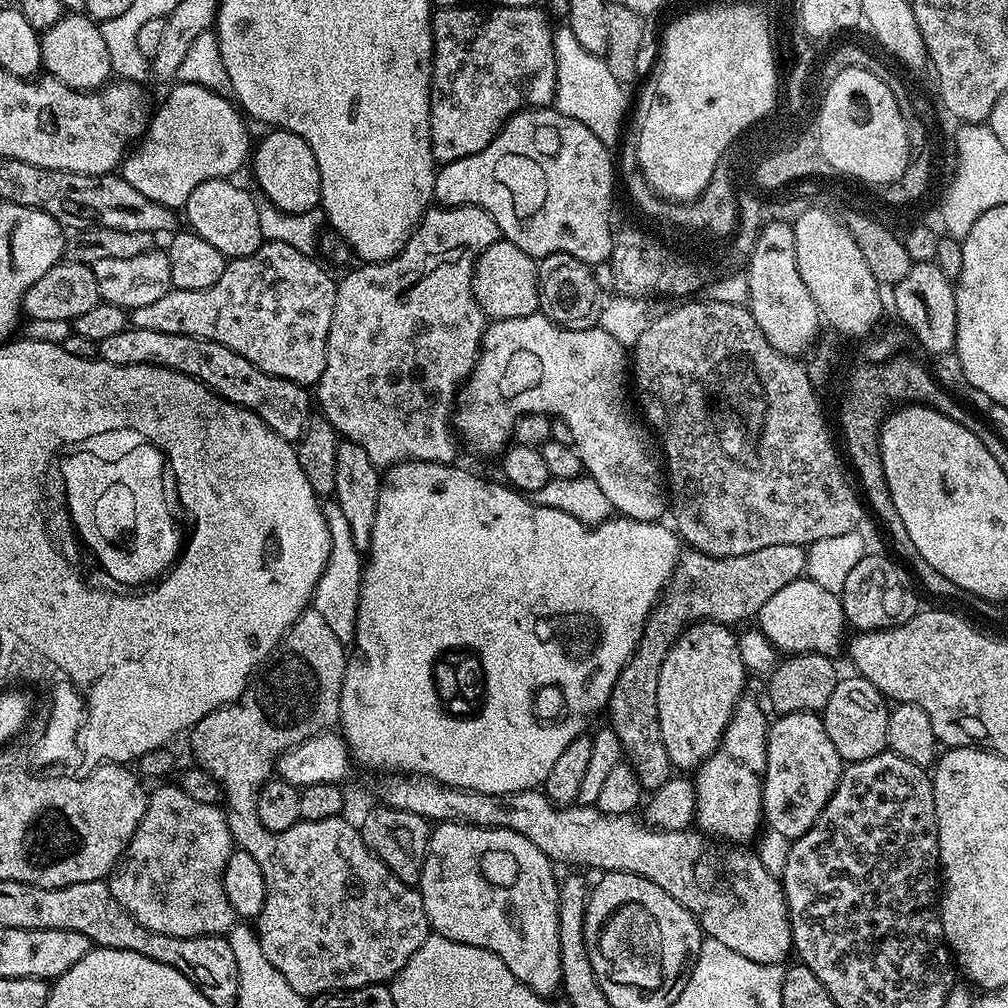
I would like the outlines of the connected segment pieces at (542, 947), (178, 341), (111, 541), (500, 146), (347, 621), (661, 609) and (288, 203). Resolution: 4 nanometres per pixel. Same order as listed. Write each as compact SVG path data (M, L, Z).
M437 823L431 829L428 837L428 849L418 885L422 906L426 906L428 927L435 935L442 938L450 938L454 942L462 942L466 946L478 946L482 950L490 950L494 954L498 954L498 958L502 958L502 962L506 962L506 966L510 966L510 974L514 974L514 978L518 978L526 986L530 986L530 990L534 990L539 996L551 997L551 992L555 988L557 991L561 987L560 979L562 978L560 943L558 942L558 898L560 897L560 890L558 876L552 873L552 868L554 869L553 861L549 860L546 854L542 854L542 850L538 850L538 846L534 846L534 842L530 842L530 838L522 838L522 834L518 834L509 828L479 828L473 824Z
M130 326L122 330L122 334L113 334L102 341L98 356L114 366L153 364L186 374L199 384L205 384L211 392L217 392L223 400L258 414L258 418L262 418L262 422L266 422L270 430L293 442L299 441L304 427L308 424L310 392L305 385L266 374L258 370L258 366L242 358L242 354L234 354L234 350L218 342L210 342L197 336L162 334L162 330L142 330Z
M139 442L129 452L121 454L117 460L103 460L92 452L72 450L64 461L61 459L60 480L68 495L68 516L76 527L84 544L96 555L98 563L112 580L120 584L140 584L148 586L160 579L176 563L182 551L182 532L176 529L172 508L168 505L170 492L164 489L166 480L166 461L164 453L153 444Z
M545 106L543 108L525 108L516 112L500 129L500 133L478 154L470 154L466 158L458 158L454 162L443 165L437 171L436 181L434 182L434 200L437 205L445 208L457 208L463 204L478 206L498 222L501 237L509 240L518 250L522 250L527 256L533 258L543 258L550 254L570 254L578 258L581 262L589 266L603 264L611 261L612 250L614 247L614 223L612 224L612 191L618 188L618 176L612 173L612 156L609 145L604 144L595 136L593 130L588 130L586 126L574 118L567 117L566 114L557 111L555 107Z
M328 500L323 503L322 510L330 532L331 552L327 565L316 583L312 608L321 614L326 626L339 641L350 644L355 641L356 636L357 600L360 597L364 562L361 551L354 546L350 526L347 525L342 508L334 500Z
M783 544L782 546L762 546L762 550L754 550L750 554L738 554L737 556L727 556L726 558L714 558L710 554L702 554L701 552L697 552L695 550L681 551L680 558L676 562L676 569L674 569L672 571L672 579L669 580L669 582L668 582L668 587L665 588L663 592L661 592L659 600L657 600L656 605L652 607L652 613L646 618L646 622L644 623L644 629L642 630L642 634L640 635L640 637L638 638L638 642L636 643L636 649L634 650L631 658L628 659L628 661L626 662L626 666L618 674L618 678L614 682L614 690L610 694L610 698L608 699L608 706L606 709L607 715L609 715L609 714L612 715L612 720L610 720L610 726L614 730L614 734L618 734L618 742L620 743L620 747L622 749L623 755L626 757L627 763L631 764L633 772L636 773L636 779L640 781L641 789L655 790L655 789L660 788L664 783L667 782L667 780L673 775L673 772L674 772L672 763L670 762L670 758L666 754L666 746L662 742L662 726L658 722L658 674L662 674L662 662L666 658L666 654L670 650L670 646L672 646L674 644L674 642L680 636L680 633L684 631L684 629L686 627L686 622L695 622L698 620L712 620L712 621L714 621L715 624L727 624L729 626L737 626L736 624L741 623L740 625L743 625L745 622L748 622L748 621L743 622L743 620L748 620L751 618L751 616L758 615L760 611L761 611L760 612L760 615L761 615L761 613L763 613L765 611L765 609L767 609L769 607L769 605L771 605L772 599L774 598L774 594L778 594L778 590L782 590L782 586L790 586L790 582L794 582L795 580L801 579L801 577L803 577L805 575L805 572L806 572L806 552L805 552L805 549L803 547L801 547L801 545L799 545L799 544Z
M285 128L268 130L268 133L260 140L260 145L255 145L250 156L250 168L256 175L256 184L264 191L264 196L269 205L283 212L311 212L320 203L320 175L318 174L318 158L314 158L314 150L306 146L298 134L288 132Z

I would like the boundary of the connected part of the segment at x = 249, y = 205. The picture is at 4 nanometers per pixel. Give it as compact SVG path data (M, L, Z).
M232 178L202 182L202 186L190 190L190 198L186 198L182 209L182 216L188 219L187 227L206 238L206 242L215 246L225 258L249 256L265 243L258 222L261 205L246 189L239 188L236 182Z

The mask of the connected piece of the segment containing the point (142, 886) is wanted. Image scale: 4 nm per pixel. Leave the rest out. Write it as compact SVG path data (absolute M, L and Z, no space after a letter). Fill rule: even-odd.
M172 782L151 789L142 822L138 822L138 830L134 830L126 850L107 877L108 889L121 908L127 910L136 923L146 926L148 932L174 938L224 936L238 920L224 893L226 862L234 851L228 817L223 807L196 802L181 787L168 783Z

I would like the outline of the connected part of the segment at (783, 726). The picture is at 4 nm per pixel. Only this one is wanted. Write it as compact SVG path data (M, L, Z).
M795 712L775 719L771 721L766 746L764 820L769 829L793 841L806 834L822 814L840 781L842 761L834 742L830 742L830 734L826 734L823 715Z

